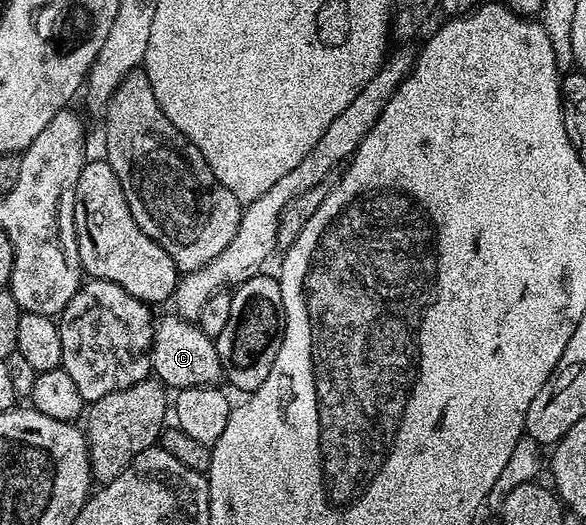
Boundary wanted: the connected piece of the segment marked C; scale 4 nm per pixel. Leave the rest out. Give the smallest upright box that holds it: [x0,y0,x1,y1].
[150,316,224,391]

